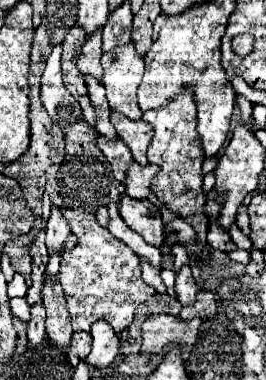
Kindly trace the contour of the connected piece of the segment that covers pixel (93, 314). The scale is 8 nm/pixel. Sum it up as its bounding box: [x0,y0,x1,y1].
[59,209,155,335]

